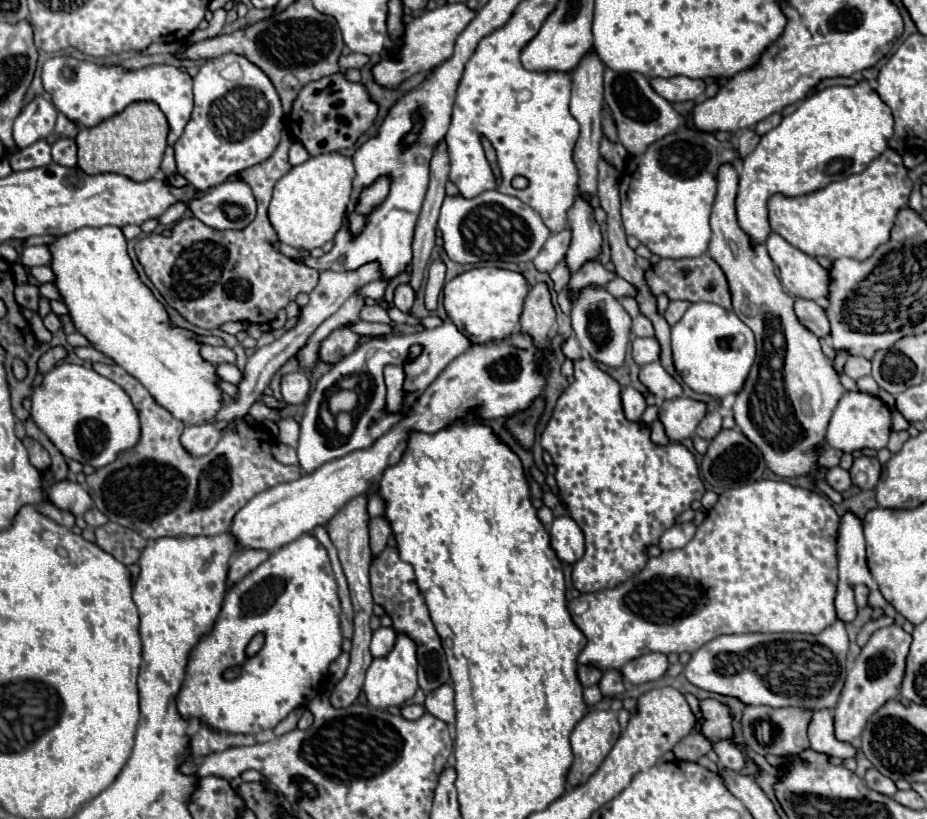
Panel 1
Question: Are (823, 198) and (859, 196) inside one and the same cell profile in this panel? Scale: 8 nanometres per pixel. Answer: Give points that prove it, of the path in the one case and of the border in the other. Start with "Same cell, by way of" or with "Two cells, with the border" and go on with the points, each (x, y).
Same cell, by way of (839, 186)

